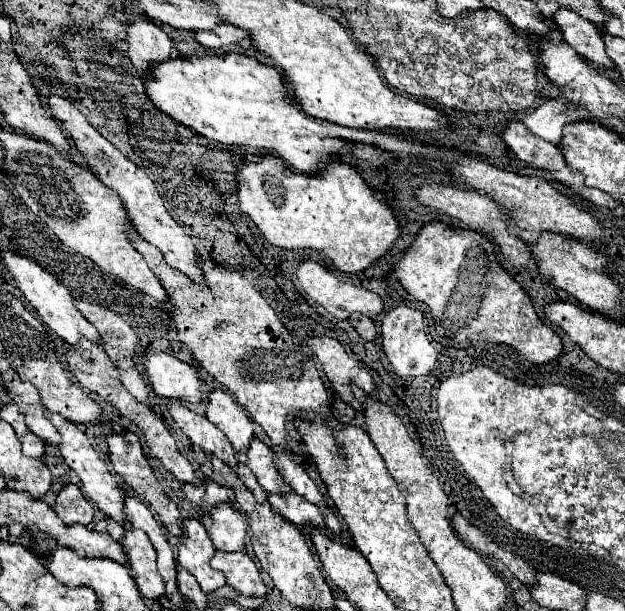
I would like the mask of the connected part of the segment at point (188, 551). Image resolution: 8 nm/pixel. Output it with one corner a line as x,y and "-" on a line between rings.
196,518
184,520
184,536
178,546
178,562
188,572
192,572
206,594
226,584
224,574
210,568
210,558
214,556
214,552
216,548
208,538
206,528

